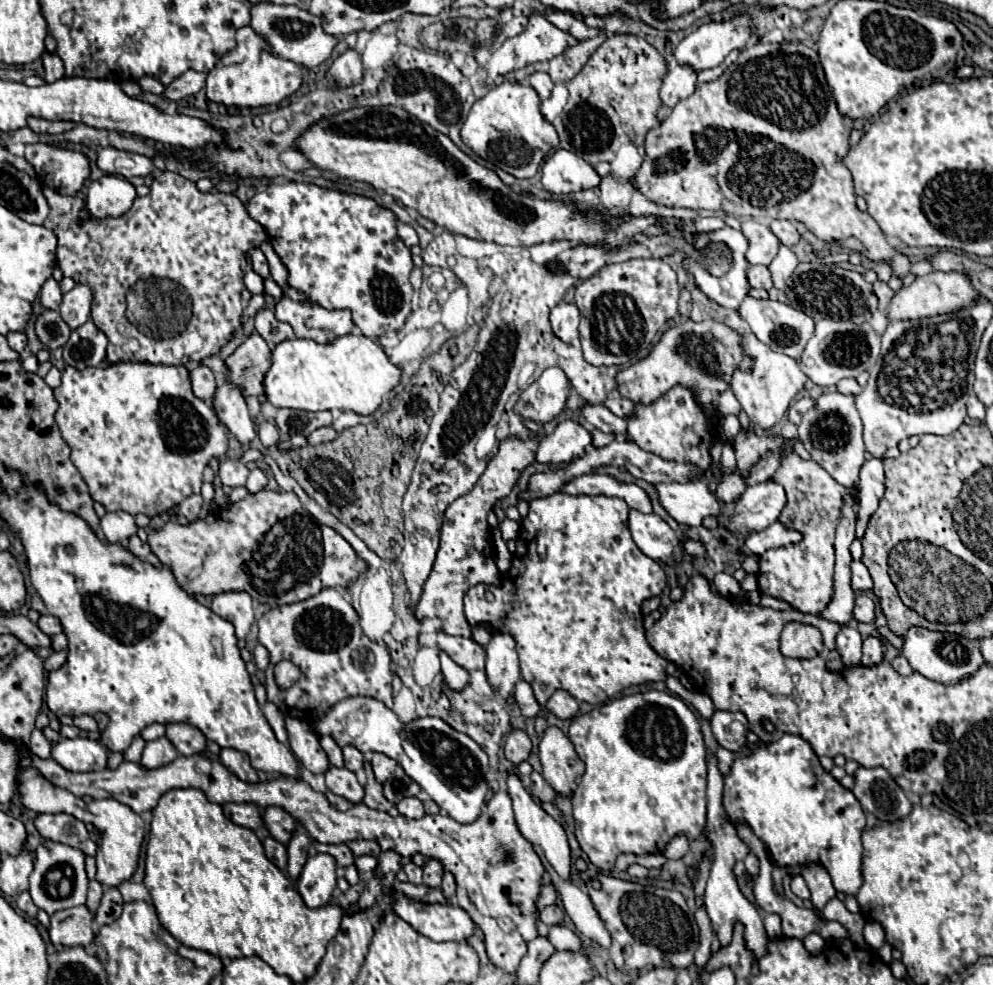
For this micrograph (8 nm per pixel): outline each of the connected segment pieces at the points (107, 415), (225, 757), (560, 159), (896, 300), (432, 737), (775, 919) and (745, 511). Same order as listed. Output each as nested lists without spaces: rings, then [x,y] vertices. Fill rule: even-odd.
[[[117,362],[117,364],[107,366],[107,368],[85,368],[85,370],[75,370],[75,368],[67,366],[63,370],[61,386],[57,386],[53,390],[53,396],[59,404],[59,408],[55,412],[55,422],[59,424],[63,440],[71,448],[71,462],[81,472],[87,488],[89,488],[91,498],[97,500],[99,504],[103,504],[107,512],[123,510],[123,512],[129,512],[131,516],[145,514],[149,518],[153,518],[157,514],[163,514],[163,512],[171,510],[175,504],[183,502],[187,496],[199,494],[201,484],[203,484],[203,468],[209,464],[211,458],[225,456],[225,452],[227,452],[227,430],[219,422],[219,418],[215,416],[215,410],[209,404],[205,404],[203,400],[195,398],[195,394],[191,390],[191,382],[189,382],[187,376],[189,376],[189,372],[187,372],[185,366],[161,366],[161,364],[153,366],[153,364],[143,364],[143,362]]]
[[[223,748],[221,754],[219,754],[219,760],[221,760],[221,764],[223,764],[233,776],[237,776],[239,780],[245,780],[245,782],[249,782],[249,784],[257,784],[257,782],[261,780],[259,774],[251,768],[249,756],[243,754],[243,752],[239,752],[239,750]]]
[[[555,150],[541,168],[541,184],[551,194],[571,194],[583,188],[599,186],[599,174],[579,156],[567,150]]]
[[[933,270],[927,276],[919,276],[909,288],[901,288],[893,296],[893,300],[889,302],[889,318],[919,320],[919,318],[949,314],[949,312],[957,312],[961,308],[969,308],[969,304],[973,304],[973,300],[977,300],[977,290],[973,288],[969,276],[965,276],[961,272]]]
[[[353,696],[335,704],[321,720],[317,720],[317,732],[333,736],[339,746],[353,744],[357,750],[383,752],[397,760],[403,770],[445,810],[453,820],[469,824],[481,814],[487,782],[485,772],[489,770],[489,758],[477,742],[463,732],[453,730],[441,718],[425,716],[409,724],[399,722],[393,710],[375,698]],[[447,774],[447,776],[445,776]],[[443,776],[443,778],[441,778]]]
[[[777,914],[764,916],[764,926],[769,938],[779,938],[781,933],[781,918]]]
[[[763,482],[745,488],[737,502],[737,512],[729,520],[729,528],[739,534],[759,532],[773,524],[785,508],[785,492],[777,482]]]

